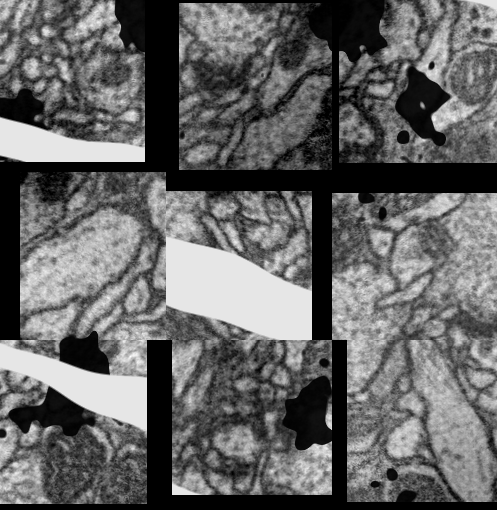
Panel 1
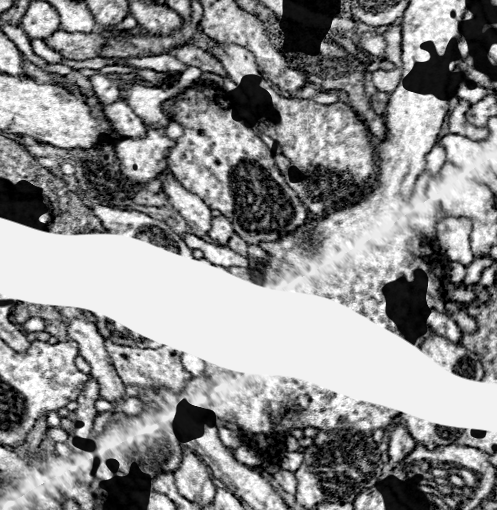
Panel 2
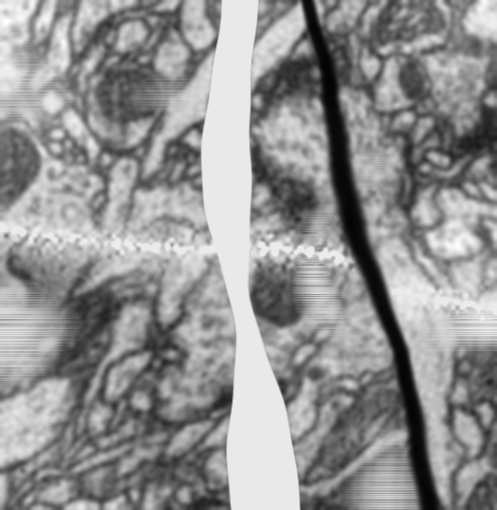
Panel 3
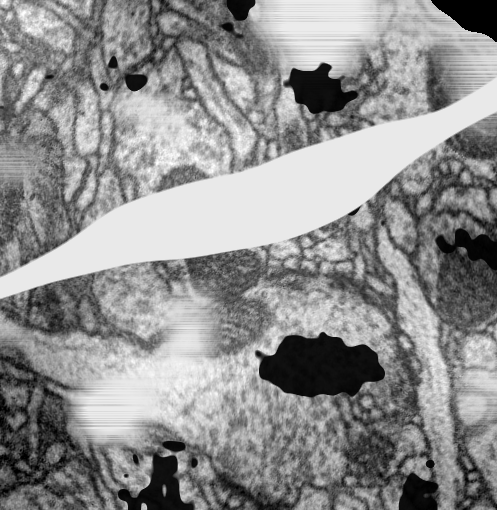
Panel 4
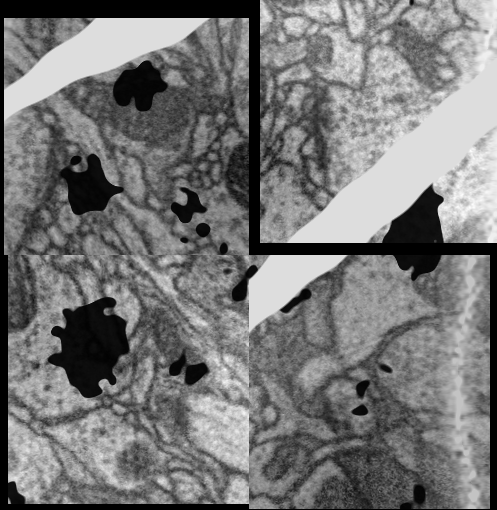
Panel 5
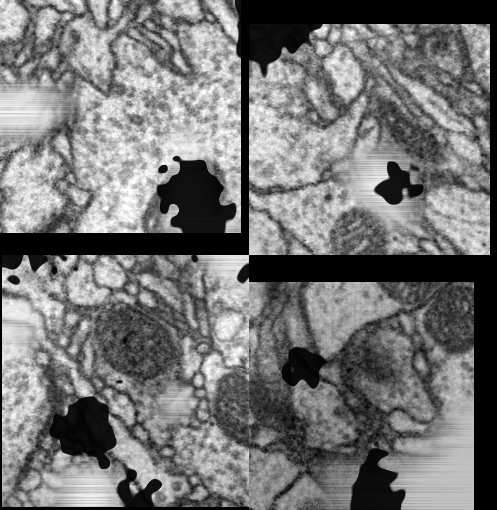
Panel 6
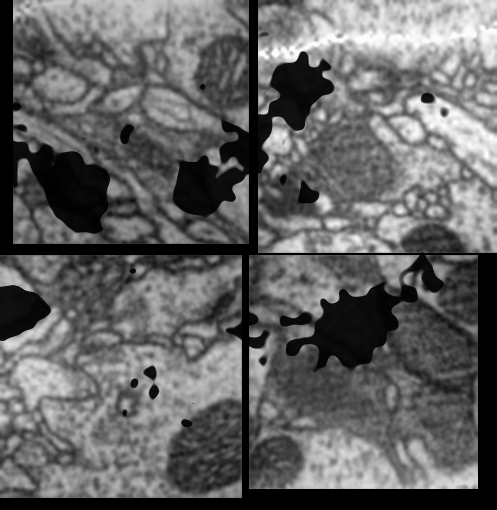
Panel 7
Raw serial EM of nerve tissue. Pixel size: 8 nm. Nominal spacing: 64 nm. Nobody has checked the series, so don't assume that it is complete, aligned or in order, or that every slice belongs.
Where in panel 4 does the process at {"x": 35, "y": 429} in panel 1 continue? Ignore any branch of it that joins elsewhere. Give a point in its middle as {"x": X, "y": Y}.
{"x": 283, "y": 247}

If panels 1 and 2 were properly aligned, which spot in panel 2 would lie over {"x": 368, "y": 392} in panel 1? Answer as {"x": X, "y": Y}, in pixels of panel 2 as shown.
{"x": 345, "y": 100}

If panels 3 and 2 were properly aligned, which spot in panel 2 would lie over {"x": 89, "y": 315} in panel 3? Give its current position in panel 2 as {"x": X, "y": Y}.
{"x": 102, "y": 184}

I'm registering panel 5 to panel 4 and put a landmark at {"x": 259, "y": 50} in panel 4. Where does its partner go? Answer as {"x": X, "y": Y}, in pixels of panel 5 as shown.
{"x": 166, "y": 316}

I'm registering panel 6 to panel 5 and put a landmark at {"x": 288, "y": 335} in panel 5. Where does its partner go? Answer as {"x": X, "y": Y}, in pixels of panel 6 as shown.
{"x": 258, "y": 334}

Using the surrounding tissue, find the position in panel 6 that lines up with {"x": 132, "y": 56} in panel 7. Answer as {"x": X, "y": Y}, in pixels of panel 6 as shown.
{"x": 328, "y": 144}

